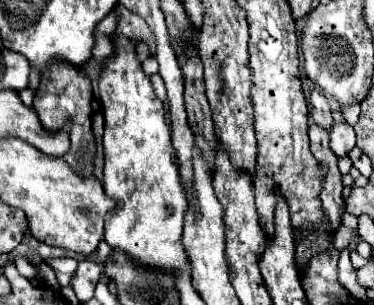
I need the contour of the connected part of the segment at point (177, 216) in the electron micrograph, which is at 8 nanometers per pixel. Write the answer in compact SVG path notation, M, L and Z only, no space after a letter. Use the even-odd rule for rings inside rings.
M113 35L113 55L101 61L99 73L99 97L103 105L105 131L103 131L103 189L111 199L117 199L121 205L105 215L105 241L111 247L123 249L131 259L153 269L165 269L175 275L175 269L185 265L185 247L181 241L183 219L189 207L185 191L181 187L181 177L177 169L175 149L171 145L171 131L165 123L165 105L157 99L149 77L141 69L141 61L135 53L137 41L129 37Z

